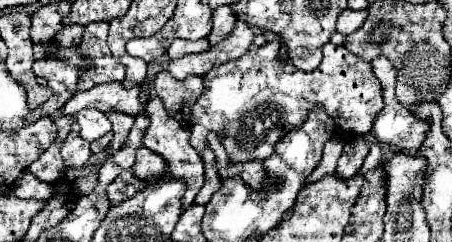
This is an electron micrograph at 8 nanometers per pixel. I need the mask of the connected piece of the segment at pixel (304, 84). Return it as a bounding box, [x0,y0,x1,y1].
[190,42,384,204]

